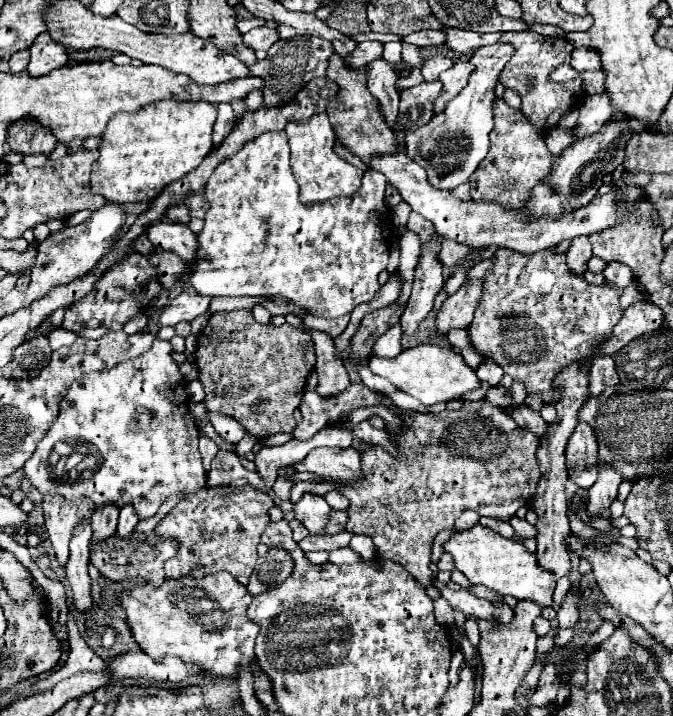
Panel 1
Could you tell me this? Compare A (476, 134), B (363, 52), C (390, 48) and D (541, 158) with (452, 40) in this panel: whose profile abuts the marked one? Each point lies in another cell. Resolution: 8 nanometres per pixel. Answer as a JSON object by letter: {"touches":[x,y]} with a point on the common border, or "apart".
{"A":{"touches":[485,45]},"B":"apart","C":"apart","D":"apart"}

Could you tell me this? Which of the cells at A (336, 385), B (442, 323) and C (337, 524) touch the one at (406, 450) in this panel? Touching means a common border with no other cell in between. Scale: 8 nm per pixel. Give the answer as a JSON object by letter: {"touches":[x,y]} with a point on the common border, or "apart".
{"A":"apart","B":"apart","C":{"touches":[346,520]}}

